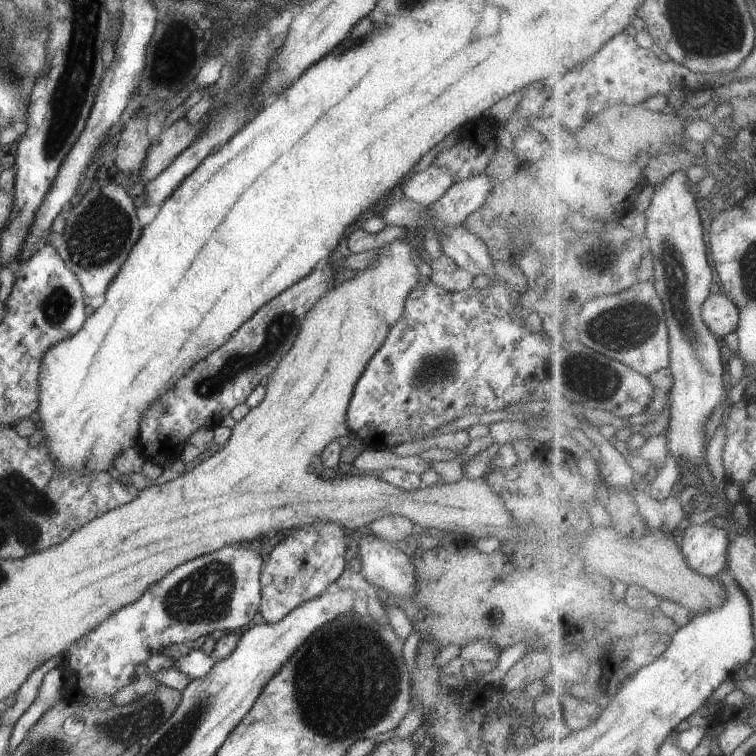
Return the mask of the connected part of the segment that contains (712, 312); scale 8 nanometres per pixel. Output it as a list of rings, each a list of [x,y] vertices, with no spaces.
[[[716,293],[704,305],[704,318],[718,336],[726,338],[742,324],[739,304],[726,293]]]

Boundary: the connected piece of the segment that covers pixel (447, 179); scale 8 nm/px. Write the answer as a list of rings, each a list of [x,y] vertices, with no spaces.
[[[436,164],[424,172],[413,172],[400,185],[398,193],[414,204],[429,206],[454,184],[450,170]]]

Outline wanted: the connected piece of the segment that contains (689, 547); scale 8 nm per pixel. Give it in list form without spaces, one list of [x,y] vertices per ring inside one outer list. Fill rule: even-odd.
[[[707,521],[689,526],[681,547],[692,570],[716,579],[722,570],[729,569],[731,544],[728,530]]]

